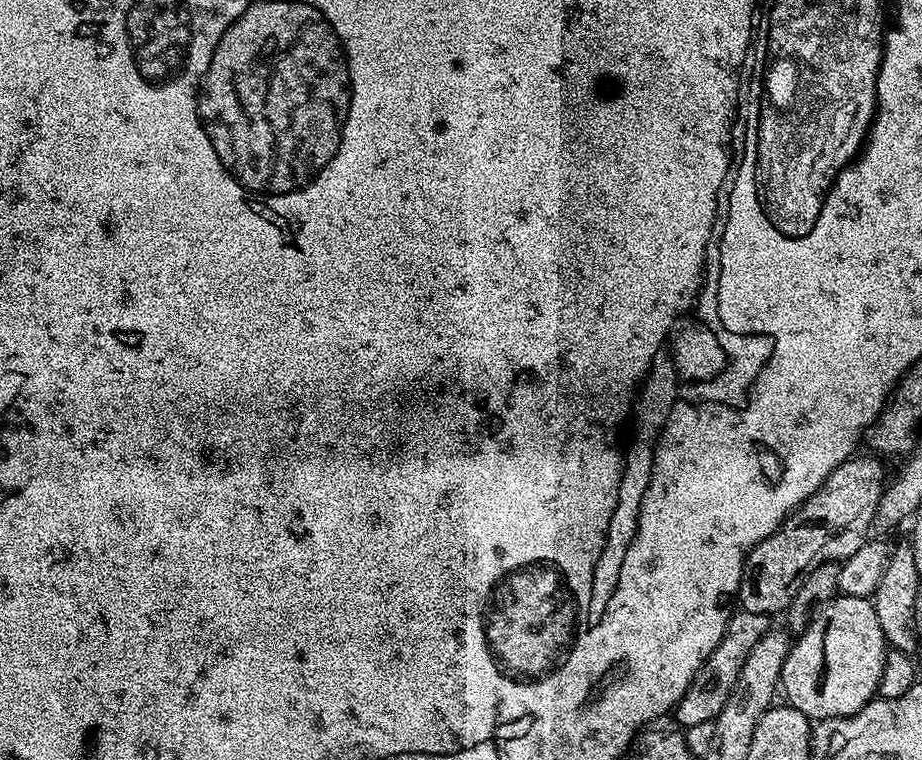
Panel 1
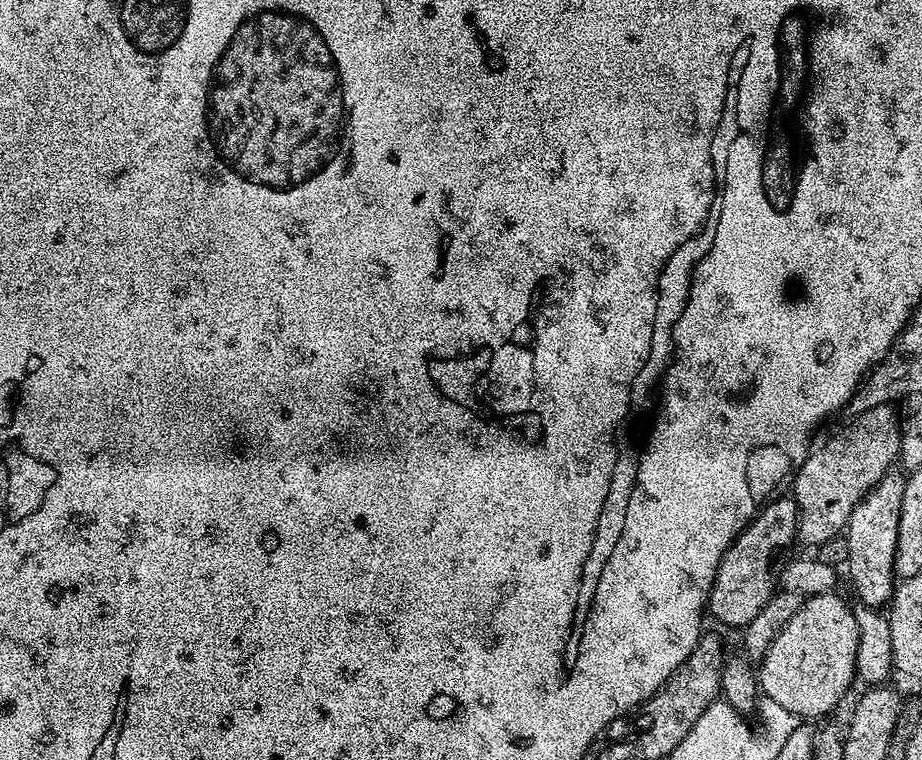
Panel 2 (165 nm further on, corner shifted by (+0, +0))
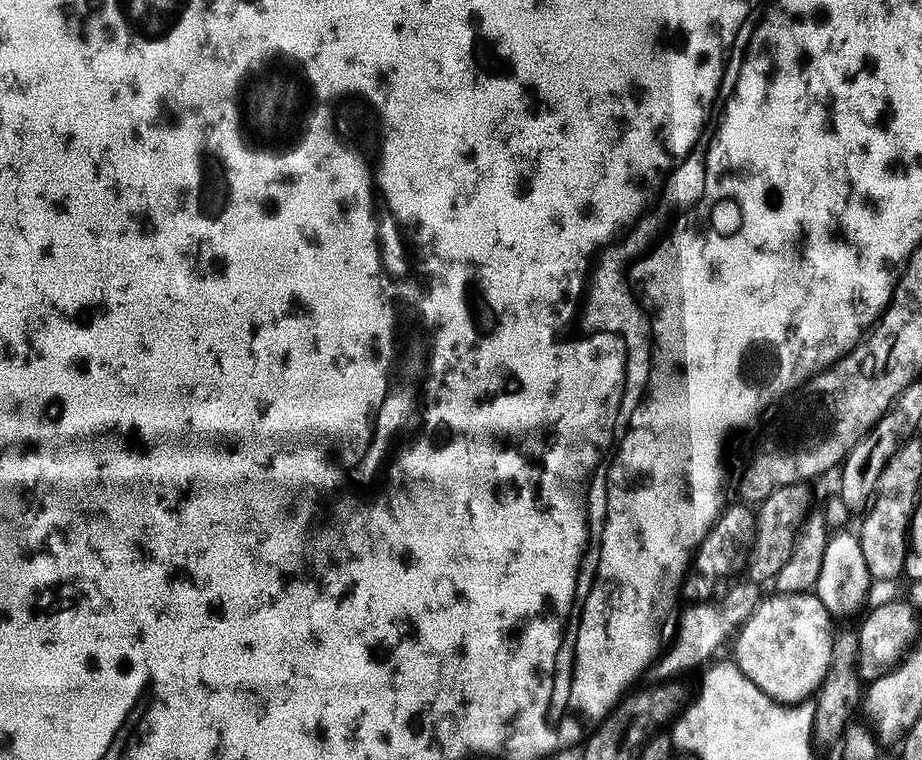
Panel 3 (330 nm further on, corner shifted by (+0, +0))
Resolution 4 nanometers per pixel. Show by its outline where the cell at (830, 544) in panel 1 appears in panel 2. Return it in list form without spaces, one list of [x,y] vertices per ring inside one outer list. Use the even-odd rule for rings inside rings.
[[[784,494],[781,500],[776,499],[769,499],[756,513],[755,518],[736,535],[736,541],[720,559],[712,589],[708,591],[706,608],[711,619],[713,616],[736,630],[743,630],[777,591],[778,569],[785,559],[784,551],[798,540],[795,500],[788,494]]]

